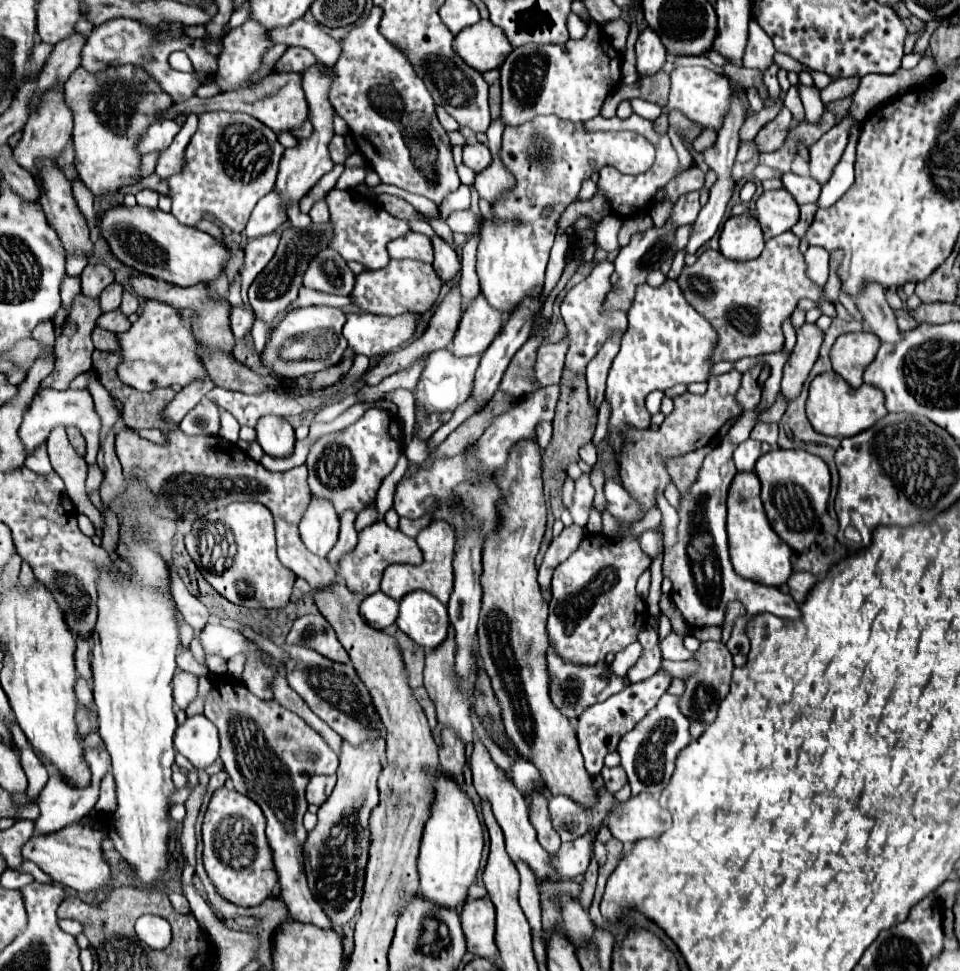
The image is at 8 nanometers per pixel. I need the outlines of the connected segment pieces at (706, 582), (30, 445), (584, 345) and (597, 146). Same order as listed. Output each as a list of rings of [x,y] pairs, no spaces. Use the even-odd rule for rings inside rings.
[[[759,410],[743,412],[741,420],[727,430],[721,444],[711,450],[703,466],[699,470],[697,482],[691,486],[691,494],[681,498],[681,512],[679,512],[679,532],[677,532],[677,544],[671,550],[665,550],[663,558],[663,576],[671,580],[673,590],[671,598],[677,606],[677,610],[683,614],[685,622],[691,628],[703,628],[703,626],[723,626],[725,624],[725,610],[727,604],[737,600],[745,606],[745,616],[739,616],[733,622],[731,638],[729,638],[729,652],[731,654],[749,654],[749,640],[745,638],[745,622],[761,612],[771,612],[781,618],[801,618],[801,610],[791,594],[783,594],[779,588],[761,586],[757,582],[745,580],[735,574],[729,552],[727,552],[727,492],[729,486],[737,474],[733,466],[733,450],[749,438],[751,428],[755,426],[755,420],[759,416]]]
[[[67,388],[66,390],[37,390],[37,396],[33,398],[33,404],[31,408],[25,412],[23,416],[23,424],[19,428],[19,438],[25,446],[25,456],[31,456],[35,454],[35,450],[45,444],[49,432],[55,428],[55,426],[77,426],[86,441],[86,454],[84,459],[89,466],[95,466],[97,464],[97,452],[99,452],[99,432],[101,432],[101,418],[95,410],[95,404],[93,403],[90,393],[84,390],[74,390]]]
[[[601,260],[593,268],[593,272],[577,286],[573,286],[563,304],[561,304],[561,316],[567,326],[567,338],[569,338],[569,350],[565,356],[565,368],[577,376],[585,376],[587,364],[597,356],[601,346],[613,336],[613,334],[623,334],[627,330],[627,316],[625,314],[613,314],[613,318],[605,318],[601,314],[601,302],[605,300],[605,294],[609,292],[609,276],[613,274],[613,262]]]
[[[541,116],[525,126],[505,128],[501,160],[517,178],[513,192],[507,192],[491,212],[499,218],[497,226],[481,224],[481,242],[477,250],[477,274],[481,294],[487,302],[511,316],[529,298],[539,298],[545,282],[545,266],[557,232],[557,220],[581,188],[581,182],[603,166],[615,166],[623,174],[641,174],[655,160],[653,146],[633,132],[585,132],[583,124],[565,122],[553,116]],[[553,206],[553,214],[543,218],[543,208]]]

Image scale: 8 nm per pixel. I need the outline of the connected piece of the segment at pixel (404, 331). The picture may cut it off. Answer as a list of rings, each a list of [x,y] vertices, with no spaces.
[[[347,314],[347,324],[343,326],[343,336],[355,354],[365,354],[369,358],[385,356],[407,344],[417,326],[421,314],[401,314],[401,316],[377,316],[377,314]]]

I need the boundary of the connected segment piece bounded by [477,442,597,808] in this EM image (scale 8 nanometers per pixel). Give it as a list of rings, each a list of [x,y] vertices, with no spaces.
[[[517,442],[513,454],[509,454],[509,466],[505,468],[505,474],[501,474],[499,486],[501,486],[501,494],[505,494],[505,498],[501,498],[501,514],[505,514],[505,526],[501,526],[501,534],[497,534],[493,542],[487,542],[483,550],[483,576],[481,576],[483,606],[481,606],[481,620],[477,630],[479,656],[487,676],[491,678],[493,692],[501,706],[505,732],[511,738],[511,742],[517,746],[517,750],[521,750],[521,754],[525,754],[525,758],[533,758],[541,774],[545,774],[545,782],[551,794],[565,794],[589,808],[597,800],[595,798],[597,790],[583,766],[575,728],[555,708],[549,696],[549,670],[545,660],[547,646],[549,646],[545,634],[547,602],[539,588],[537,568],[535,568],[535,556],[539,552],[539,544],[545,532],[545,498],[543,498],[543,482],[541,482],[541,450],[537,450],[533,442]]]

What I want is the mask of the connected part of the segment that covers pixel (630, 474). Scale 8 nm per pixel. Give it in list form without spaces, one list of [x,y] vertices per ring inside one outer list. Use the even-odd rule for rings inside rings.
[[[731,370],[721,376],[713,376],[709,380],[709,390],[705,396],[695,394],[683,394],[673,400],[675,408],[669,416],[665,416],[665,422],[659,426],[657,432],[641,430],[641,434],[633,434],[633,446],[629,446],[629,454],[625,454],[625,462],[621,462],[621,480],[629,496],[639,504],[641,514],[635,518],[633,524],[641,522],[645,514],[657,506],[657,496],[665,492],[665,488],[673,482],[667,470],[667,460],[685,456],[687,452],[693,452],[697,448],[707,446],[723,428],[727,420],[741,414],[739,404],[735,402],[735,394],[741,386],[741,372]]]

